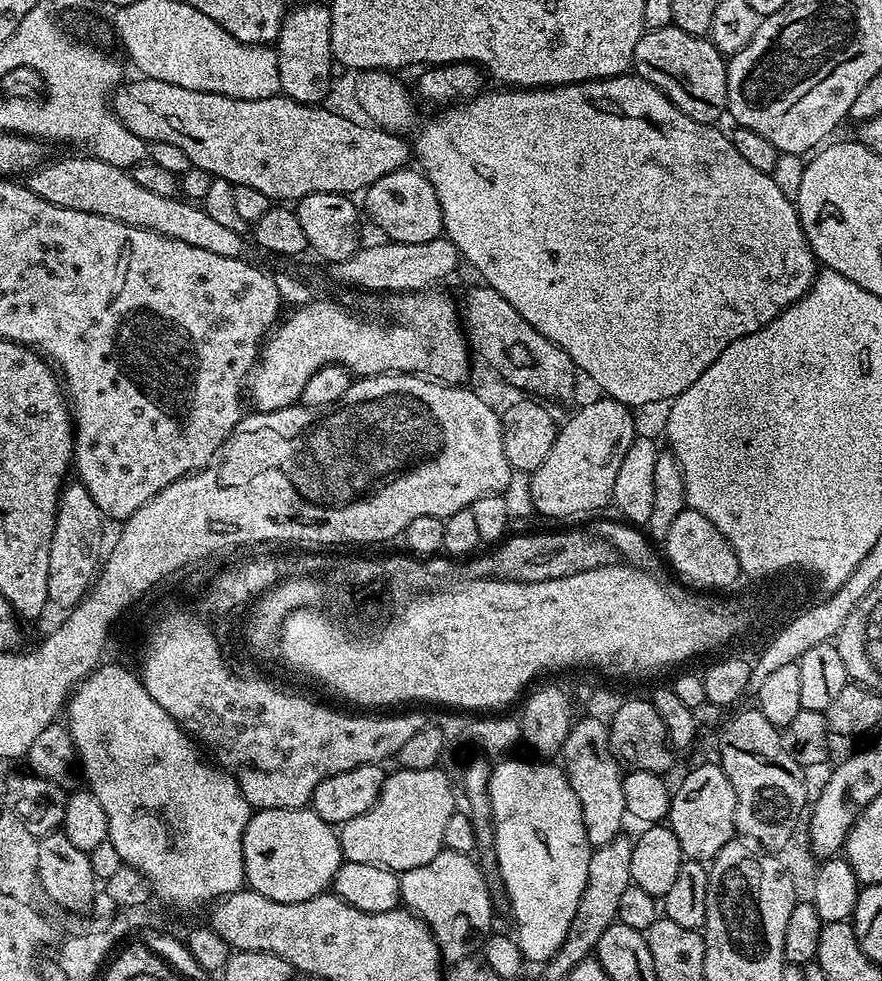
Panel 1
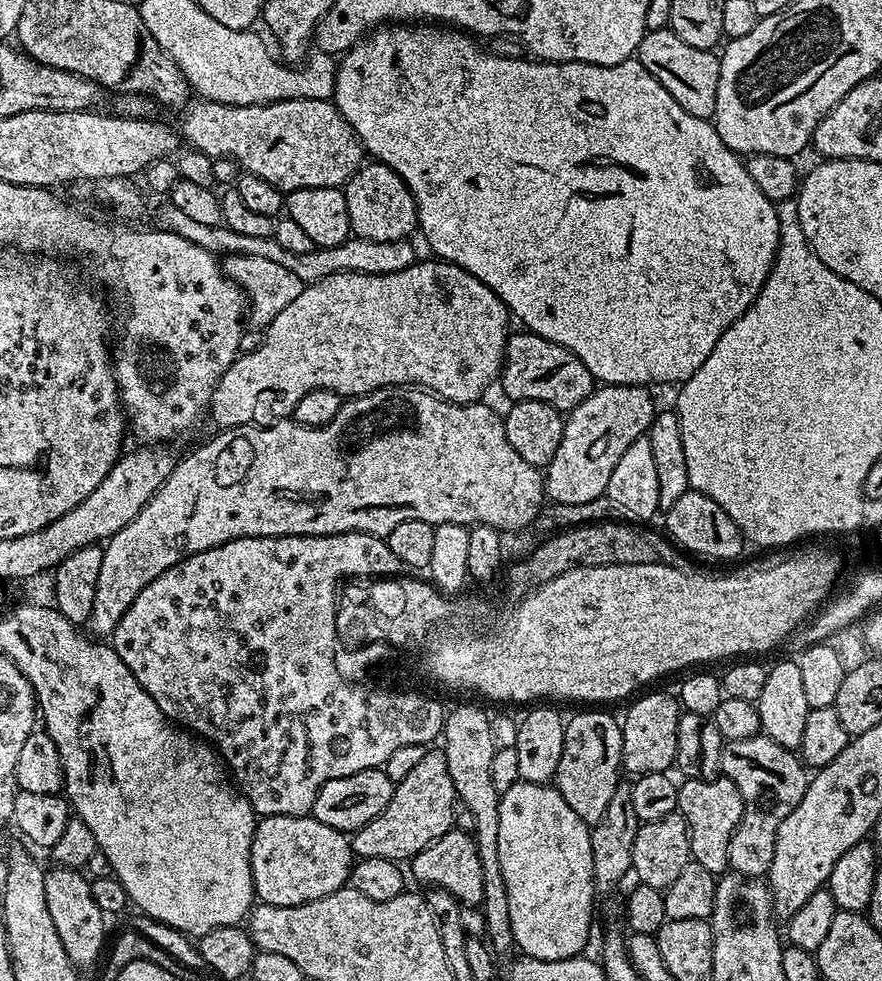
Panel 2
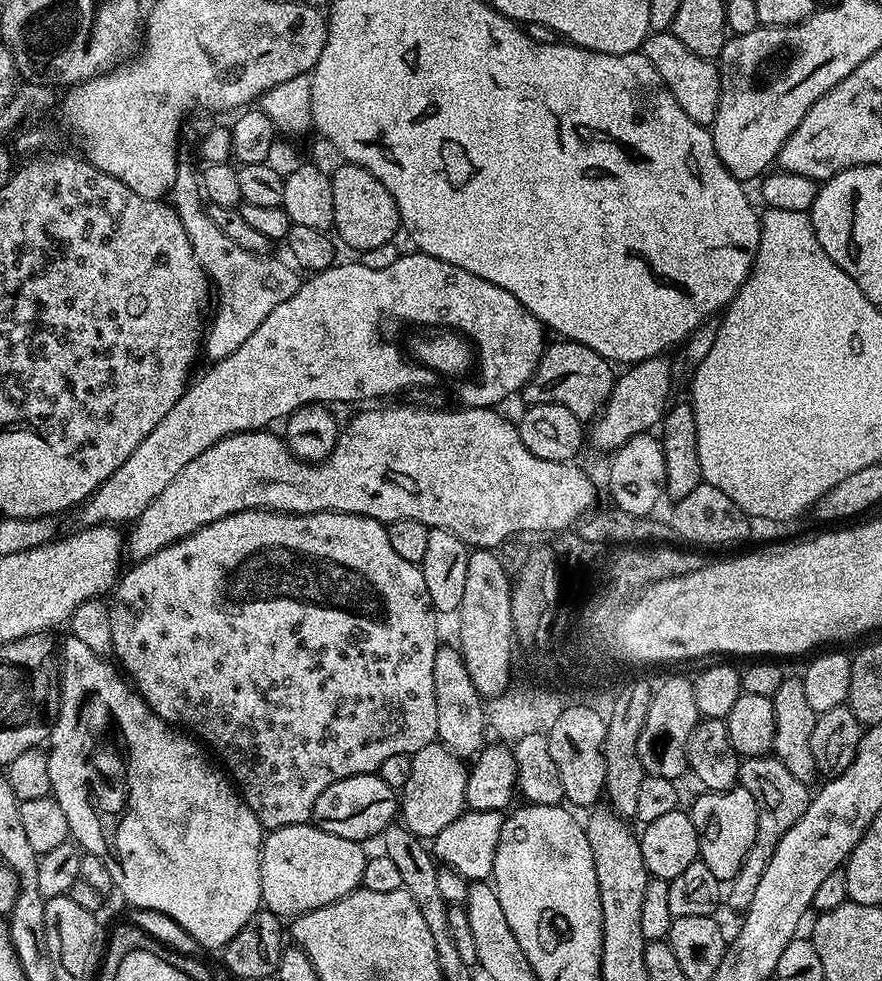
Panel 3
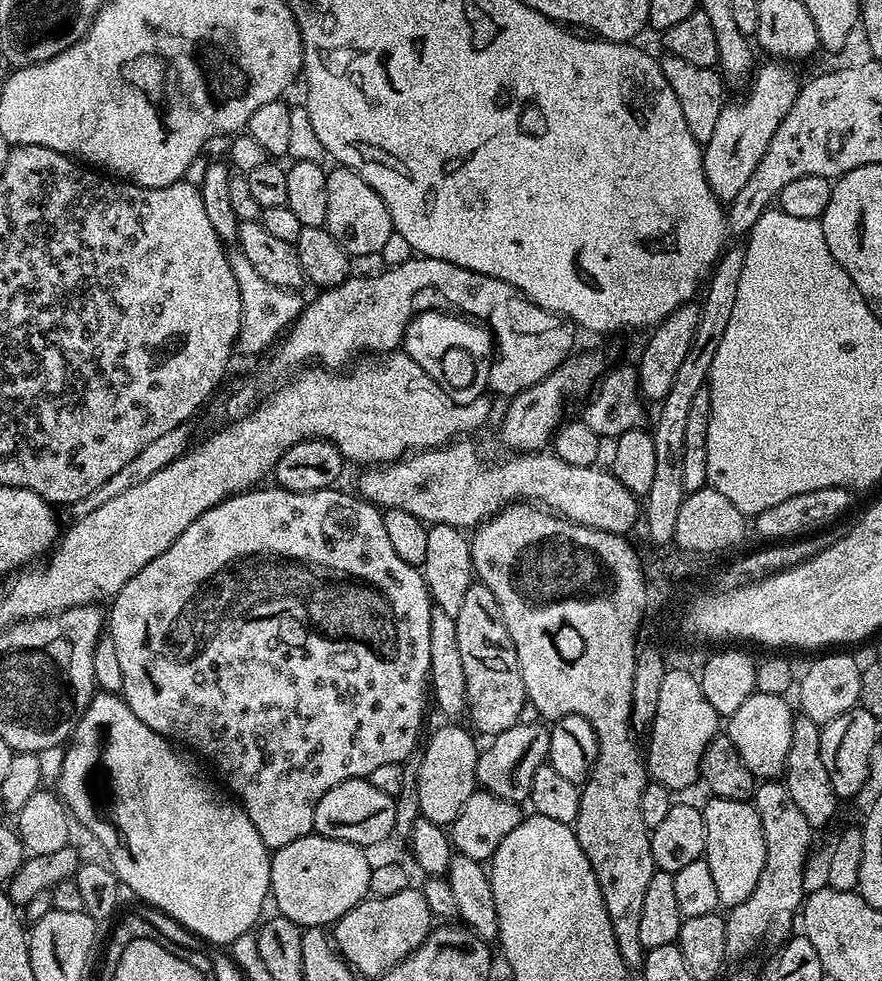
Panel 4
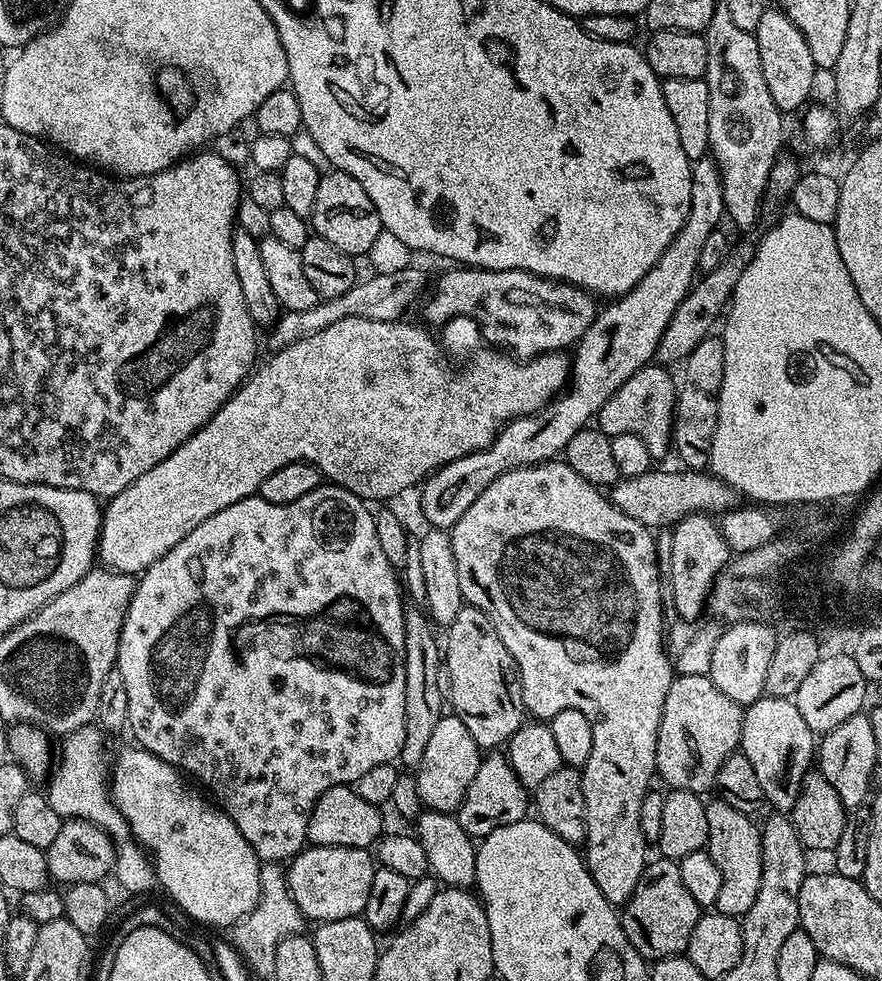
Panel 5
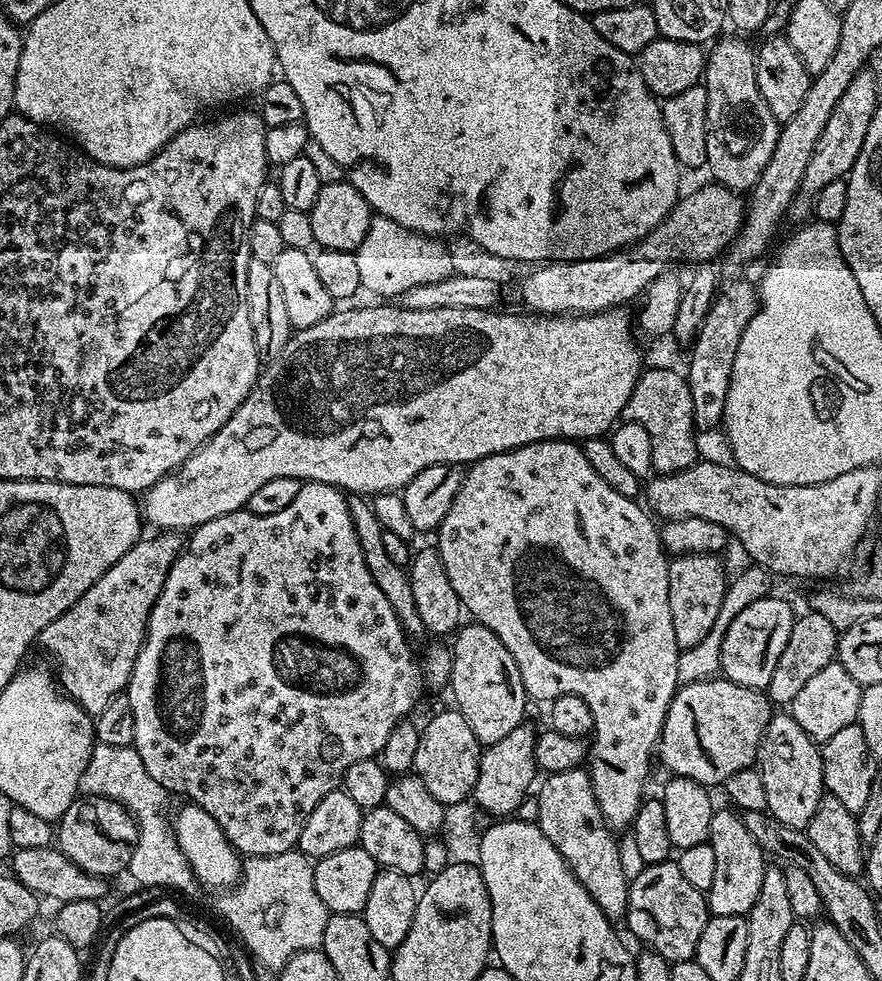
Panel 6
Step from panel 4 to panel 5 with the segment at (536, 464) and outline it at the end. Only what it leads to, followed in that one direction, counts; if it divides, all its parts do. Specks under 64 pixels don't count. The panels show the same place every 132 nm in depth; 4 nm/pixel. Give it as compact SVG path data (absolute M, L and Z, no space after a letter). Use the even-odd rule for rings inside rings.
M679 470L680 472L656 472L626 476L616 481L610 489L610 499L622 514L630 514L650 530L660 530L675 525L677 520L694 512L723 514L737 507L738 494L726 482L722 482L708 470Z

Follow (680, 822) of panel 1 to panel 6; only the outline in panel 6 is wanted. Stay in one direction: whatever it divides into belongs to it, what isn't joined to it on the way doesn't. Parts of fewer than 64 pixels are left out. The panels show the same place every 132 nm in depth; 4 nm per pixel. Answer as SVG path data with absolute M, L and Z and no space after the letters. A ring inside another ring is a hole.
M731 807L713 811L707 843L714 850L714 886L706 894L708 911L713 916L747 916L758 902L758 890L762 890L762 878L766 867L766 853L743 825L741 813Z

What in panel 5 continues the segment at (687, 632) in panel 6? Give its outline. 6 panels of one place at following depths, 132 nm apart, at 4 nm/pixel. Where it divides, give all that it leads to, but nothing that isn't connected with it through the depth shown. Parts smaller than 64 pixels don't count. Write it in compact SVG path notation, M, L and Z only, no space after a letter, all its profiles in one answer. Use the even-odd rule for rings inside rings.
M694 512L686 518L677 520L671 534L673 554L670 557L670 574L666 578L667 583L672 583L670 605L679 619L696 622L700 615L705 615L712 585L728 563L730 549L722 538L719 523L711 515L703 512Z

